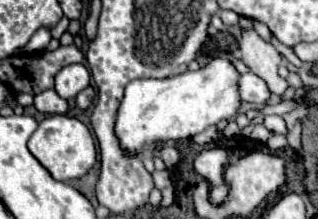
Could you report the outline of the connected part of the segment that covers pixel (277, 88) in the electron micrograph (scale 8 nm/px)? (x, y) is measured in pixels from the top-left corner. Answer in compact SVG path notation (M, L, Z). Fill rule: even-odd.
M253 29L243 31L241 43L239 43L239 57L251 69L251 73L255 73L257 77L261 77L267 83L271 93L275 93L275 95L285 93L285 89L289 85L277 73L277 69L281 65L281 57L279 57L277 49L273 45L265 43Z

